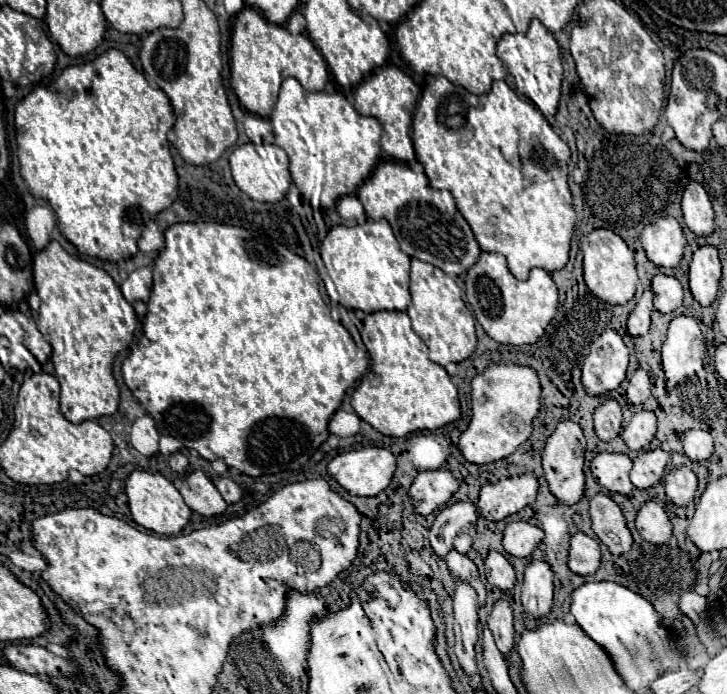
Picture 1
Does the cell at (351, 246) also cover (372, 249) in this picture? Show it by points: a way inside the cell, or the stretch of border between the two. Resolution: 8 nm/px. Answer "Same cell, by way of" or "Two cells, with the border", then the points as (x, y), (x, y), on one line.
Same cell, by way of (363, 255)

